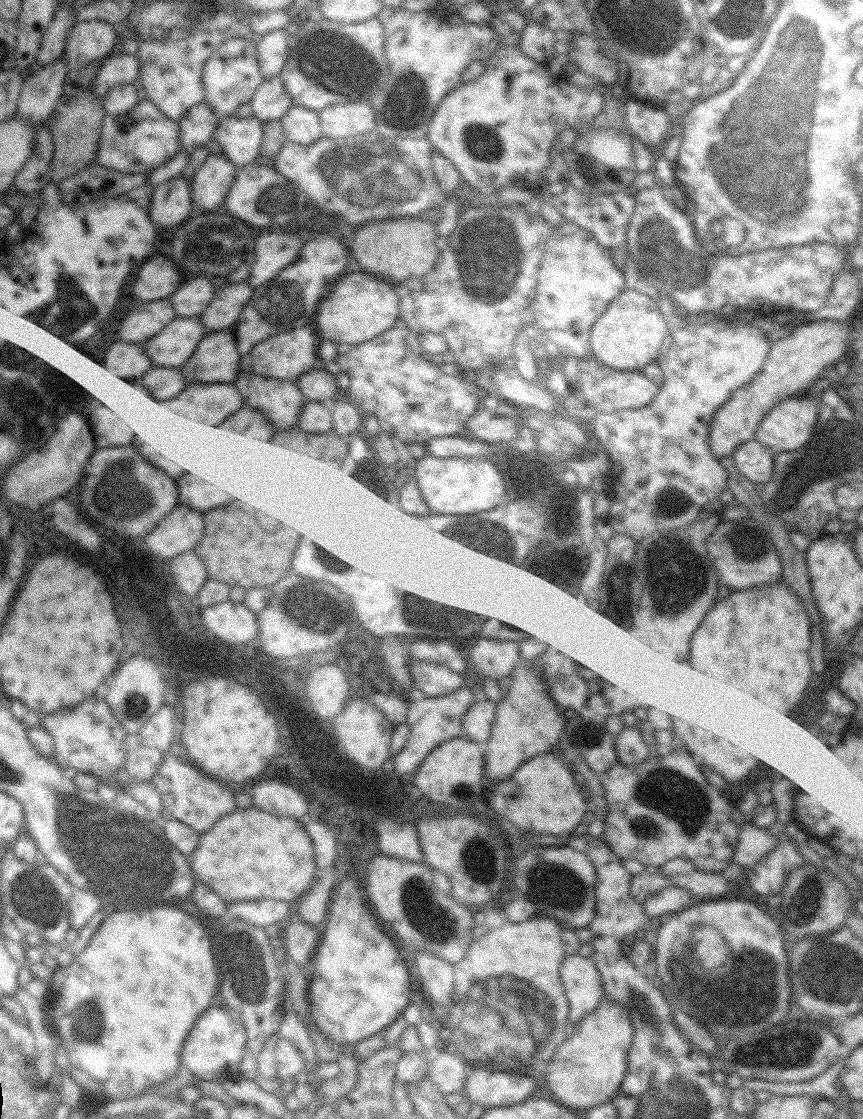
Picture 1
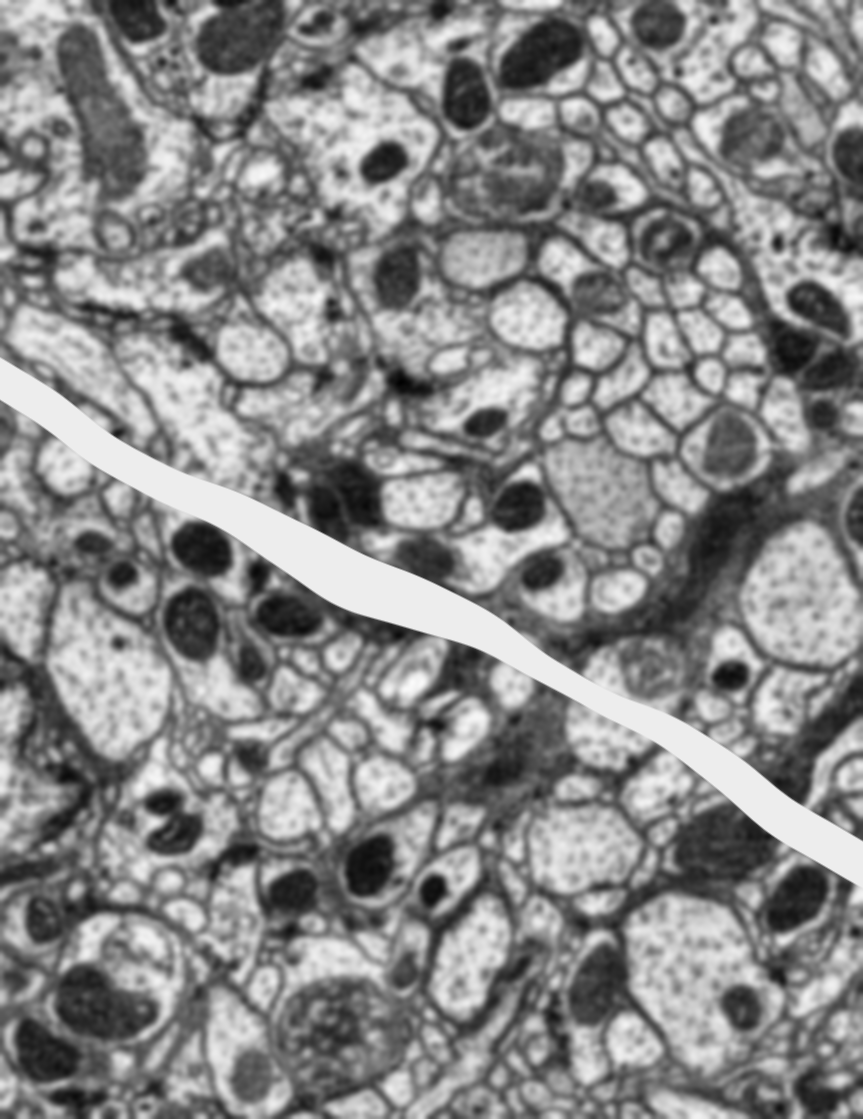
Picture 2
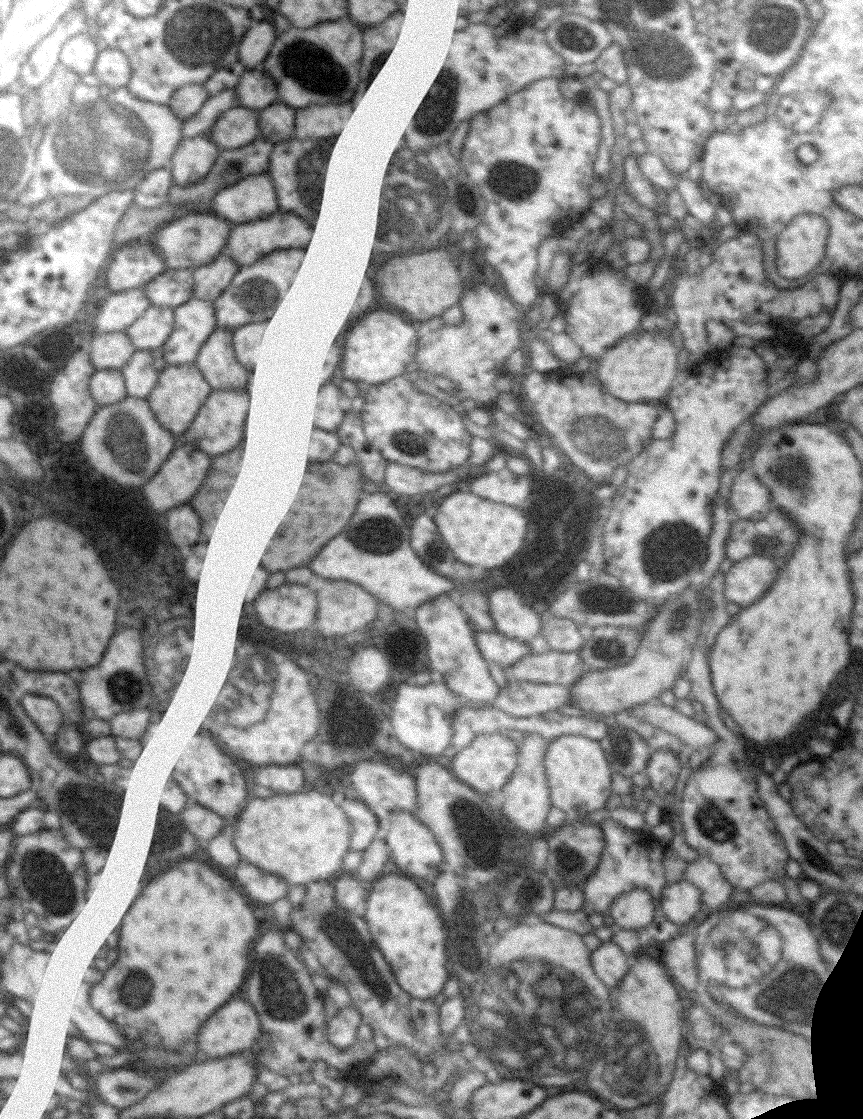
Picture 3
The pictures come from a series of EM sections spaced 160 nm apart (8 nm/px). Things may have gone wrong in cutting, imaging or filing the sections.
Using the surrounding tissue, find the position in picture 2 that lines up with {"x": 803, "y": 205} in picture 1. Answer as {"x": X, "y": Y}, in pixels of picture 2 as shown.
{"x": 76, "y": 208}

